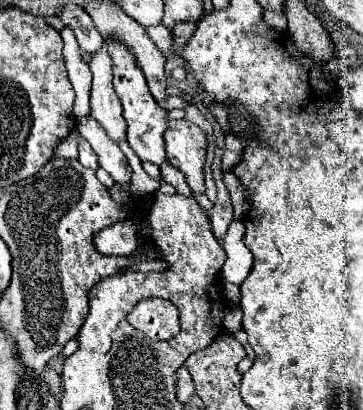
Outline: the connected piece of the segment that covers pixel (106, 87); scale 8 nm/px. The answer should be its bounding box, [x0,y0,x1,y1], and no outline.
[90,41,126,141]

